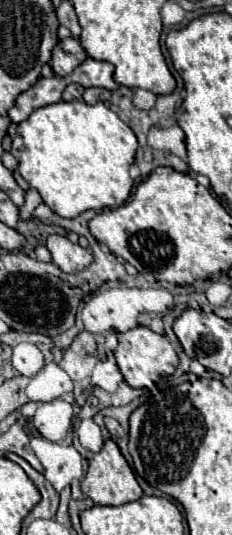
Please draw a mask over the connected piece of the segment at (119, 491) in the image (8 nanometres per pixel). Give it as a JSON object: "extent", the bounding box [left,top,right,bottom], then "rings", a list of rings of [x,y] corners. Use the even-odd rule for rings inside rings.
{"extent":[82,439,144,505],"rings":[[[112,439],[90,459],[88,473],[82,481],[82,493],[96,505],[124,505],[144,495],[128,461]]]}

